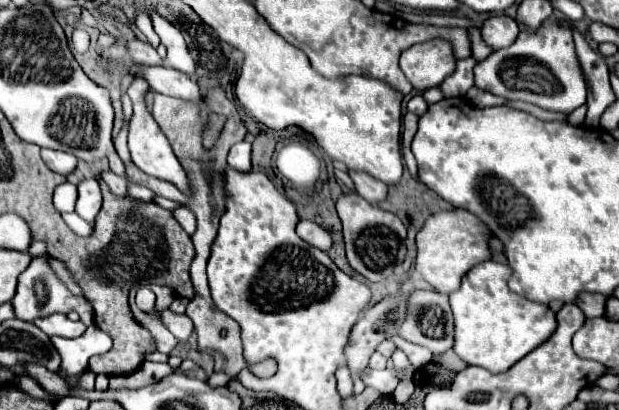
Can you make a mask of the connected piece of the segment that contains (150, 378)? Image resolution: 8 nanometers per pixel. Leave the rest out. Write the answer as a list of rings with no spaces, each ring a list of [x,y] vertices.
[[[143,362],[139,370],[131,376],[111,376],[109,378],[109,388],[111,390],[129,390],[129,388],[141,388],[149,386],[153,382],[159,382],[161,378],[173,374],[173,368],[169,364],[161,362]]]

